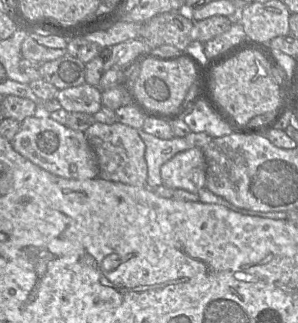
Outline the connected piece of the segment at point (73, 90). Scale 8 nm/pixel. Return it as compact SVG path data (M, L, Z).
M87 83L58 90L56 99L67 112L85 112L94 115L102 107L101 90Z

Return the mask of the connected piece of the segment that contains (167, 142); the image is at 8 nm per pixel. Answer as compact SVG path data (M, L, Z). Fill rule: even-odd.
M137 129L145 144L145 160L147 164L147 188L154 189L162 184L160 170L164 163L179 152L188 150L190 144L185 137L174 136L171 139L160 139Z

